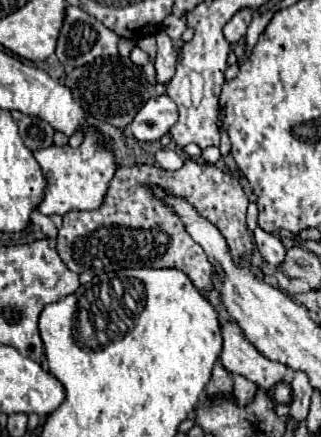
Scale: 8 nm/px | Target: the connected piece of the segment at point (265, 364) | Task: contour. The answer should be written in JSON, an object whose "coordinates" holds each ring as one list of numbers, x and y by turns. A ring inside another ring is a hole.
{"coordinates":[[235,322,221,326,223,332,223,352,221,364,231,374,241,374,255,382,259,388,271,390,285,380,287,368,281,362,263,358,241,334,241,328]]}

